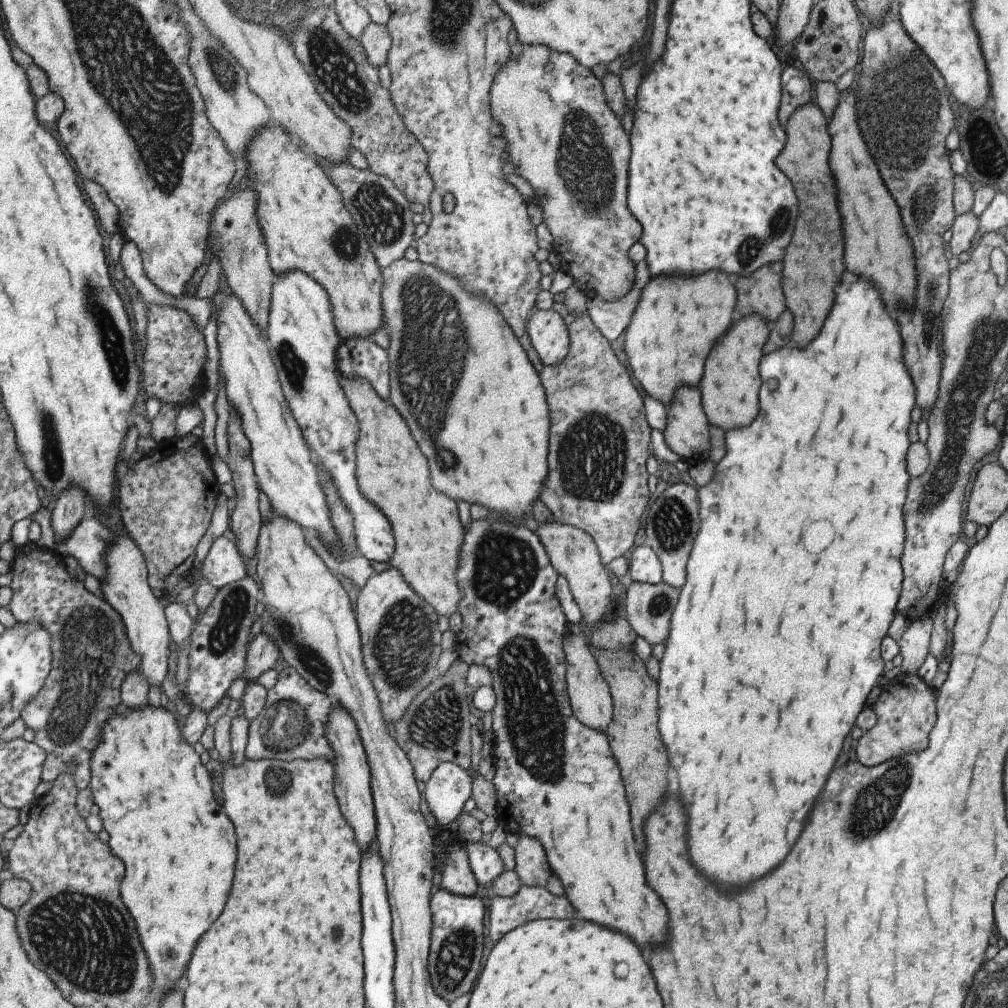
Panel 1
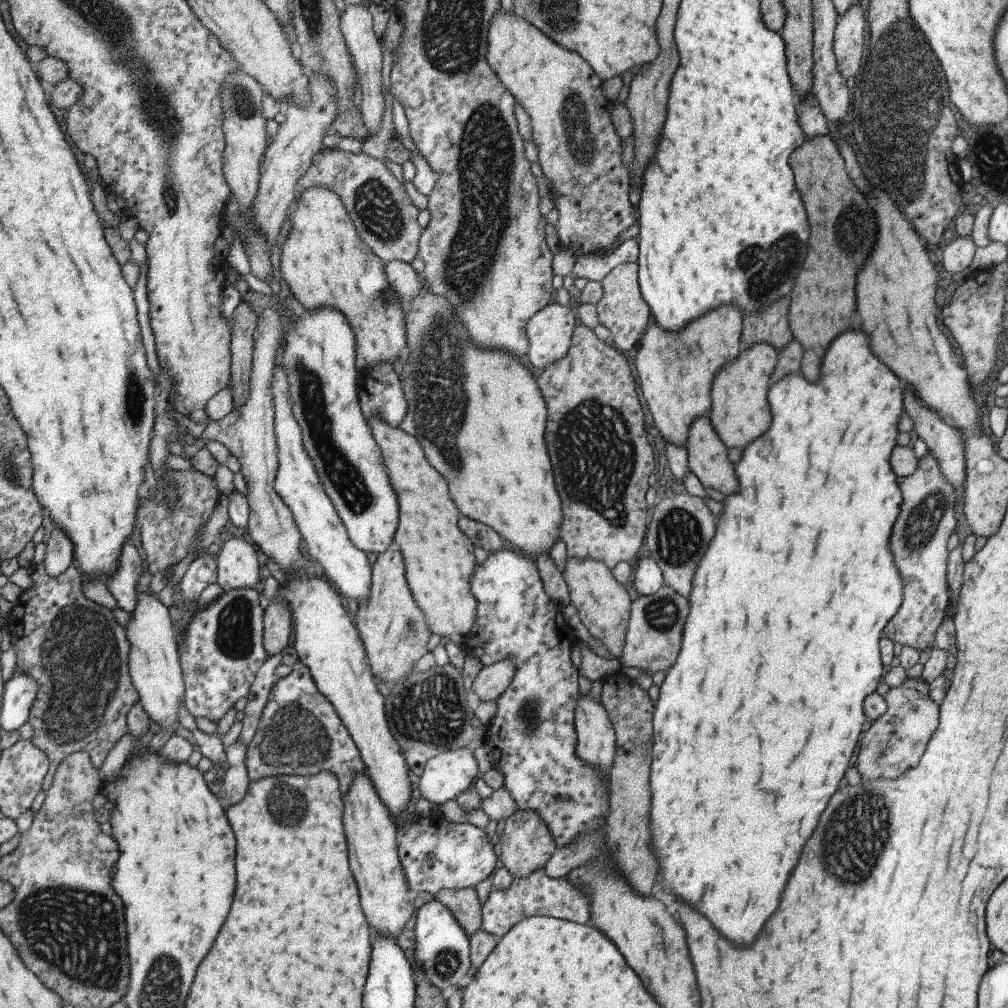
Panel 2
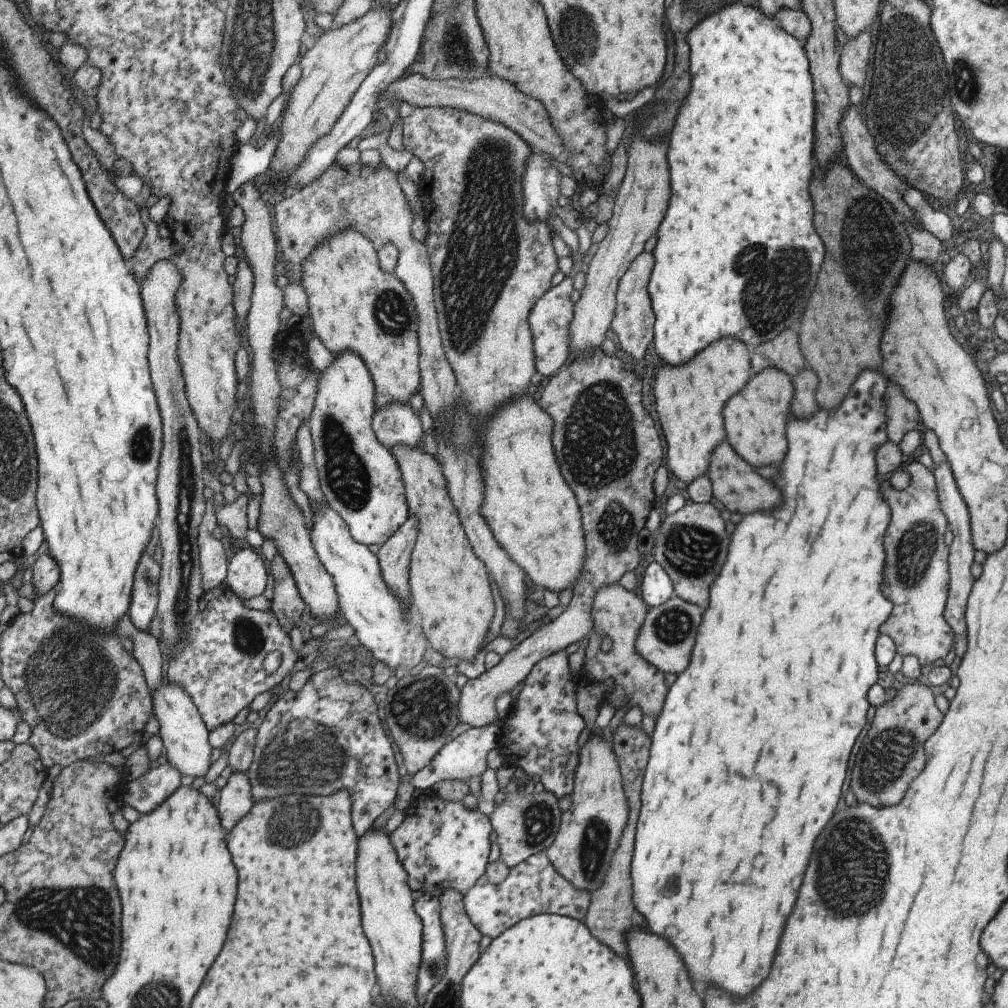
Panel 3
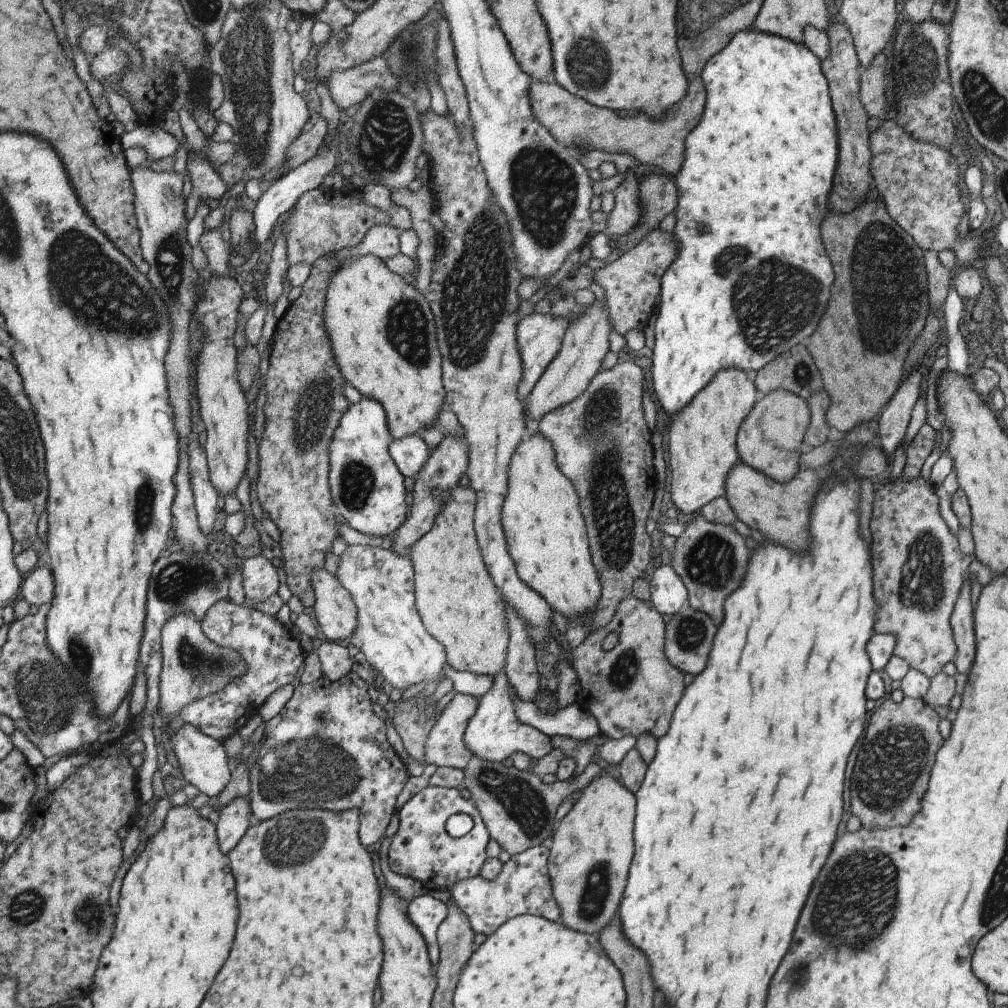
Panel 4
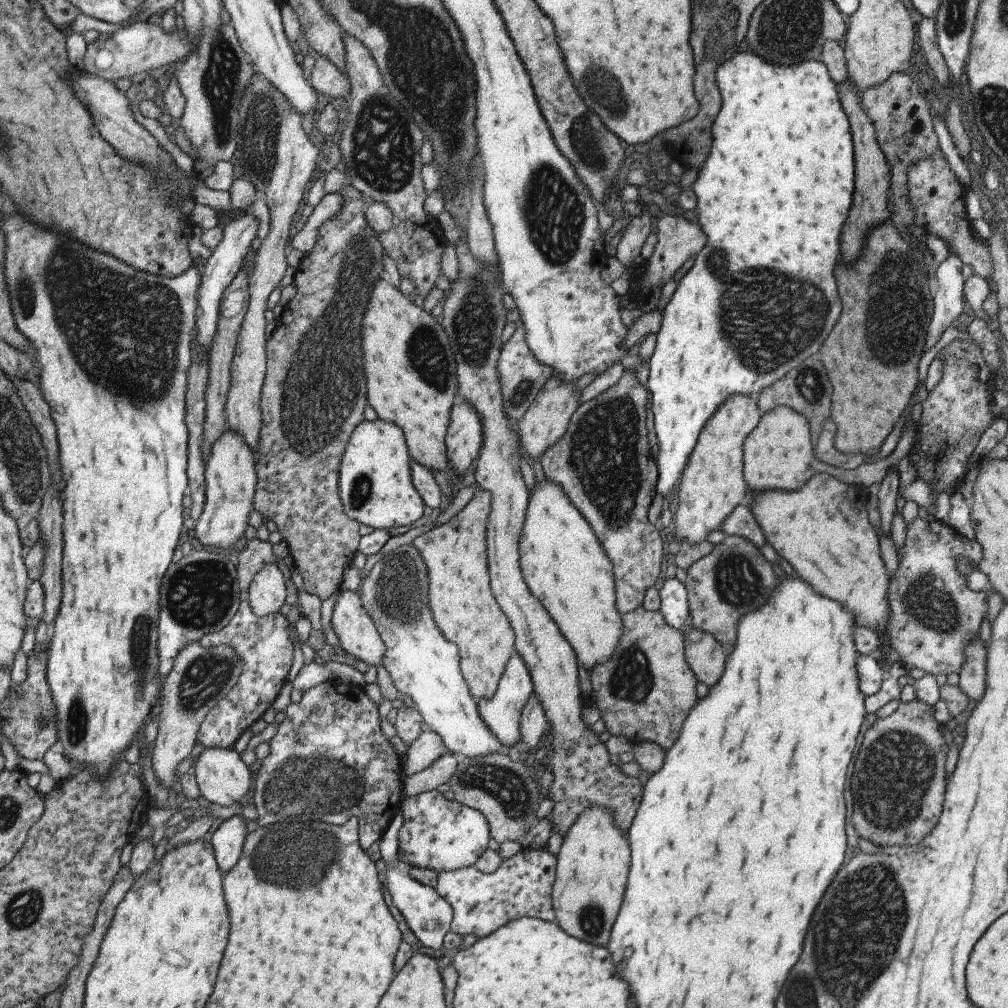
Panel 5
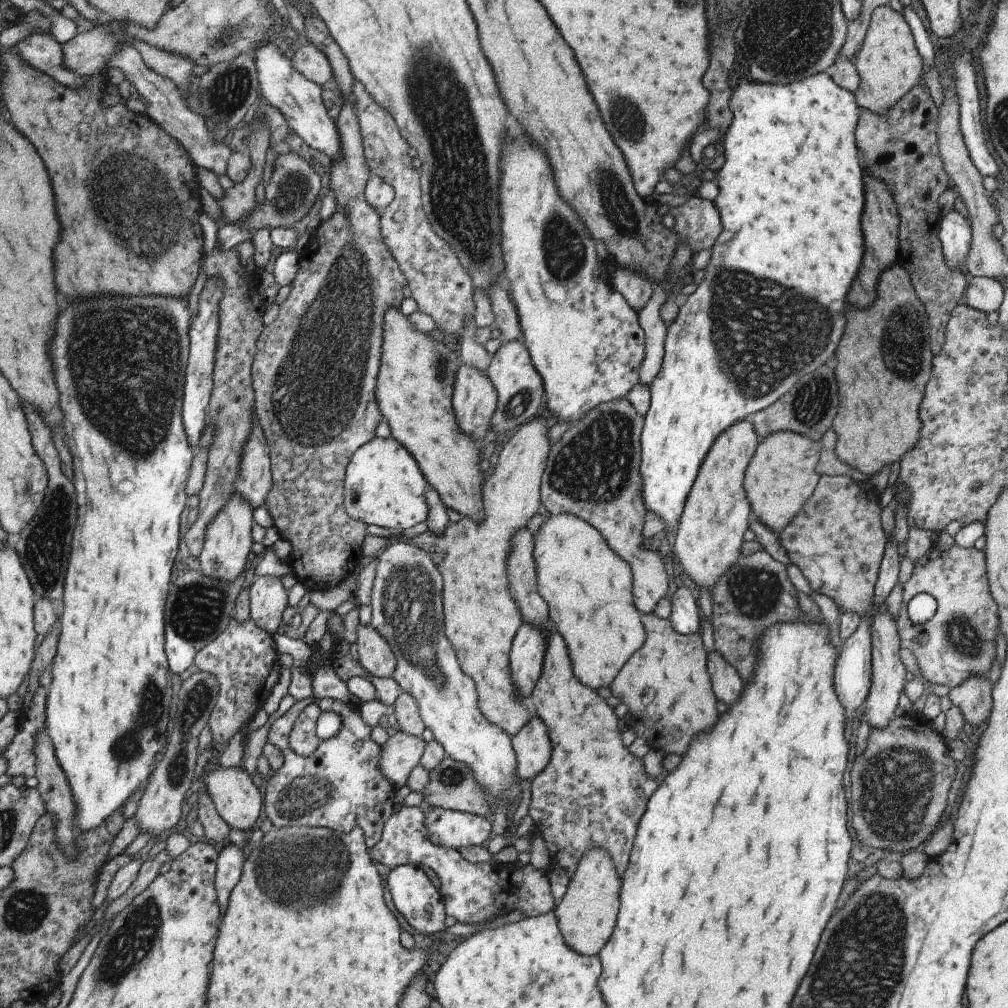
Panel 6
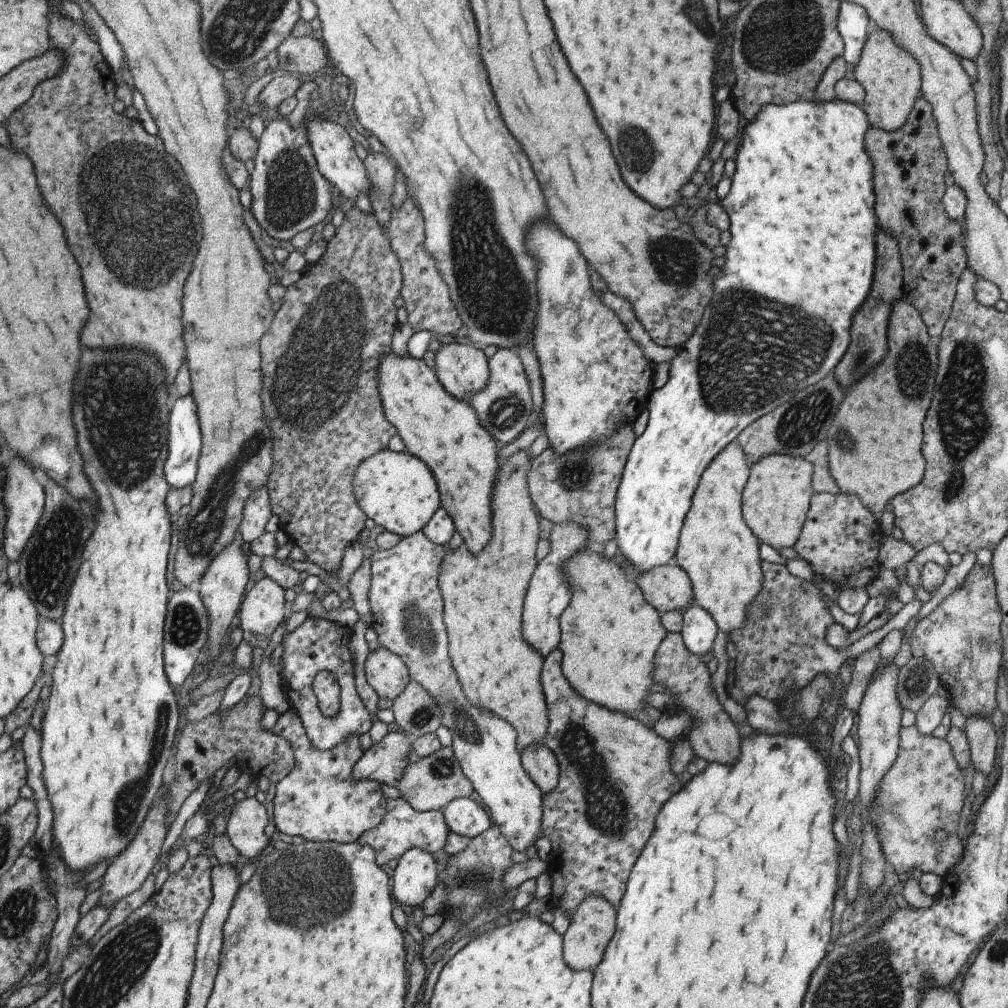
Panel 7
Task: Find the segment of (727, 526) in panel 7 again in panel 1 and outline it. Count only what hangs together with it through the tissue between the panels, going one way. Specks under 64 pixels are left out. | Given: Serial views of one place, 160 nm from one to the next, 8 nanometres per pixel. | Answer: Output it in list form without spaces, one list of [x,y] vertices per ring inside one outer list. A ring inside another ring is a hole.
[[[711,270],[695,278],[649,278],[647,280],[641,287],[637,304],[631,311],[621,340],[633,379],[639,382],[644,393],[659,399],[659,402],[664,404],[664,408],[669,408],[674,392],[681,385],[698,386],[704,360],[713,341],[721,333],[726,333],[729,322],[736,319],[735,301],[736,290],[733,282],[729,282],[727,274],[723,274],[721,270],[717,272]]]

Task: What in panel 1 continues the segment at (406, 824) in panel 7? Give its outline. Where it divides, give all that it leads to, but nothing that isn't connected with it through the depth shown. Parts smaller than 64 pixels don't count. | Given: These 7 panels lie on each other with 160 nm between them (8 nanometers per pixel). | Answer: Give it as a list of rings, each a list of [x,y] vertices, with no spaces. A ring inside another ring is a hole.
[[[519,886],[519,890],[509,897],[493,896],[487,914],[487,934],[493,942],[498,942],[507,932],[536,919],[573,919],[577,917],[573,906],[563,894],[553,895],[543,886]]]

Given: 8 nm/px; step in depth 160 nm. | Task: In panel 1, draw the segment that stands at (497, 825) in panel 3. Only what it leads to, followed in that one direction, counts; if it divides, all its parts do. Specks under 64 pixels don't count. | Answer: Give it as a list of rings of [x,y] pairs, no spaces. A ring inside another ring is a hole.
[[[519,835],[514,844],[515,875],[524,886],[543,886],[551,876],[550,867],[545,857],[543,846],[529,836]]]

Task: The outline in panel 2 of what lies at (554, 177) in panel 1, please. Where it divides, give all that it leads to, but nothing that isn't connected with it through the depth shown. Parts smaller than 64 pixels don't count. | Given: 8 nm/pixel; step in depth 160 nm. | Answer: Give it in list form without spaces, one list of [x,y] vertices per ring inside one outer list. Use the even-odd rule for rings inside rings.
[[[500,7],[489,20],[486,39],[486,62],[495,72],[503,88],[523,108],[531,120],[531,138],[537,148],[537,167],[551,184],[553,207],[557,210],[555,232],[561,249],[571,248],[575,258],[594,253],[611,253],[623,230],[635,224],[637,216],[628,200],[628,166],[621,162],[623,147],[610,122],[610,112],[599,104],[603,100],[602,82],[595,72],[571,50],[565,50],[543,35],[528,20],[517,18],[515,12]]]

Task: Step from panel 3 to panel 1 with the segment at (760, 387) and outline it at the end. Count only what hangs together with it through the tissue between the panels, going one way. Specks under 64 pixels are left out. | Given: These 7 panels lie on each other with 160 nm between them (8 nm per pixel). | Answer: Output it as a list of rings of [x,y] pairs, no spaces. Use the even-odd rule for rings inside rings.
[[[749,313],[744,317],[736,317],[733,324],[726,328],[711,345],[704,360],[702,375],[698,389],[702,400],[703,412],[708,424],[719,426],[723,430],[731,430],[733,426],[747,426],[757,414],[757,390],[759,390],[759,374],[757,364],[761,358],[763,342],[768,335],[769,324],[762,316]]]

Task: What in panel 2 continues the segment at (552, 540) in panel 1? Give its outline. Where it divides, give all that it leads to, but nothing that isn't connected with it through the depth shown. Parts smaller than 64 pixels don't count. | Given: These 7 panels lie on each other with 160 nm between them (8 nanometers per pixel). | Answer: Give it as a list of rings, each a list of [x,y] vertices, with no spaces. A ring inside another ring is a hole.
[[[566,558],[562,577],[567,591],[570,592],[571,605],[575,608],[581,624],[589,636],[603,645],[609,658],[618,664],[624,646],[631,596],[615,581],[611,572],[601,562],[595,562],[591,558],[585,558],[581,562],[575,558]]]

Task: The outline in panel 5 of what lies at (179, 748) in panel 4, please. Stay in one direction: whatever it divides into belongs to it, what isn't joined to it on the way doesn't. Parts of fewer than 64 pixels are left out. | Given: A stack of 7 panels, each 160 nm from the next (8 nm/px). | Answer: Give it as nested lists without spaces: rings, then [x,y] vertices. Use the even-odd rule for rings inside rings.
[[[204,748],[191,766],[199,794],[216,805],[239,800],[249,784],[249,772],[233,748]]]

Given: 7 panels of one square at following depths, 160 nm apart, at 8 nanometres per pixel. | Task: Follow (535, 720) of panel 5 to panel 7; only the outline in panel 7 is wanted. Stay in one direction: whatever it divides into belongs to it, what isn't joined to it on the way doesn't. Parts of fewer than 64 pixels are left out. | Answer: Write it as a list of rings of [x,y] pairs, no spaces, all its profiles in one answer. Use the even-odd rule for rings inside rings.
[[[527,746],[527,750],[520,752],[520,763],[542,793],[554,789],[559,771],[555,755],[548,746]]]

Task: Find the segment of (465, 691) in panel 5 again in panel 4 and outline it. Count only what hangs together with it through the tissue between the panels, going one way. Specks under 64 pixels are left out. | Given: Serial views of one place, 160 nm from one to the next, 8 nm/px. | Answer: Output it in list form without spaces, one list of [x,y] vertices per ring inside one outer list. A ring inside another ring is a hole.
[[[347,545],[346,551],[339,555],[335,578],[343,585],[349,593],[356,608],[356,627],[348,638],[348,643],[356,646],[368,662],[381,676],[391,684],[392,688],[405,689],[412,684],[439,678],[434,682],[437,687],[441,676],[441,666],[446,663],[444,648],[422,625],[418,610],[416,609],[413,588],[413,570],[408,556],[393,554],[389,549],[373,547],[369,545]]]

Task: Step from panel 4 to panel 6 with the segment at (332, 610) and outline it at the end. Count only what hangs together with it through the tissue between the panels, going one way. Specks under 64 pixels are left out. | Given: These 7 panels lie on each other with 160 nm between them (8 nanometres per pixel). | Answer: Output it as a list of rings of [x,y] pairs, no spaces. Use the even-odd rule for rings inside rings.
[[[357,623],[354,643],[358,663],[365,670],[377,678],[390,678],[396,665],[396,658],[385,639],[371,625]]]

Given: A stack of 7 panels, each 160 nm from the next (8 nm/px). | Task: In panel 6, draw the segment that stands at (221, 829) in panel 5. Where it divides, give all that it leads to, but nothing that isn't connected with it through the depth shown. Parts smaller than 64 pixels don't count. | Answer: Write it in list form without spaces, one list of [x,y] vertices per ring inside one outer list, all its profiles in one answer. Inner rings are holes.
[[[231,842],[221,846],[217,858],[217,872],[214,874],[214,886],[217,888],[218,905],[223,915],[231,889],[241,878],[243,861],[242,848]]]

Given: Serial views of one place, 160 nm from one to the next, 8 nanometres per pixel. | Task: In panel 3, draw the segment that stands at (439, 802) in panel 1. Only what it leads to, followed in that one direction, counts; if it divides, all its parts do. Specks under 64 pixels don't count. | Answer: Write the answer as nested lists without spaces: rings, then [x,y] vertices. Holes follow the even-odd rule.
[[[501,720],[484,727],[471,727],[469,730],[459,734],[456,738],[443,745],[438,753],[411,778],[410,784],[417,788],[433,788],[439,781],[460,781],[464,782],[471,776],[481,776],[486,769],[485,757],[487,752],[498,746],[498,726]]]

